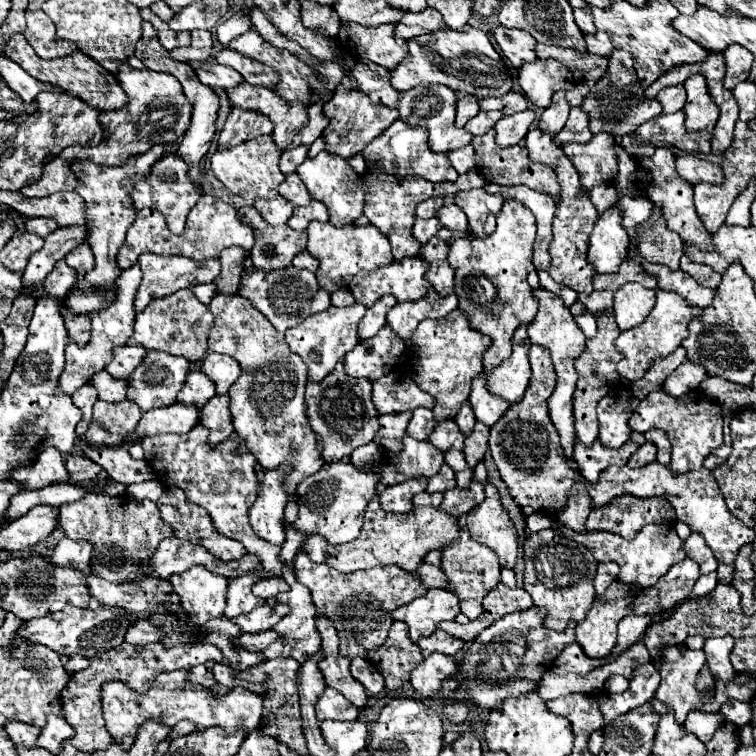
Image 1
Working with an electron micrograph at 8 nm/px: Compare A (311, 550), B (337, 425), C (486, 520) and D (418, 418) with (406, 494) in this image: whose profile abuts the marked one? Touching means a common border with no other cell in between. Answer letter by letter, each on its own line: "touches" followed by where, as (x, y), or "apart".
A: touches (389, 511)
B: apart
C: apart
D: apart

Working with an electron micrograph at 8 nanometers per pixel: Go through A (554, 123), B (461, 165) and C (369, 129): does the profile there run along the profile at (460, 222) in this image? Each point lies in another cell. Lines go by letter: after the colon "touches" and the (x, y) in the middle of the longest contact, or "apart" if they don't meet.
A: apart
B: apart
C: apart

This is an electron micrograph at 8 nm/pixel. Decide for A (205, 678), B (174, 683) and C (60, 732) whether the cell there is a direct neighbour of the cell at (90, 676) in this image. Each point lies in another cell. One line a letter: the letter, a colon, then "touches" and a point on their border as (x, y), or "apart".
A: touches (210, 669)
B: touches (132, 691)
C: touches (71, 728)

